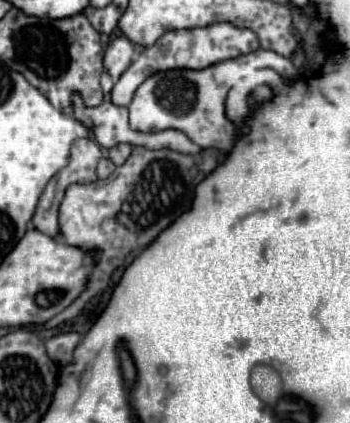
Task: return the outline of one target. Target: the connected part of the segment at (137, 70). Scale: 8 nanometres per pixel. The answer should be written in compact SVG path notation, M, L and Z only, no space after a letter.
M212 23L206 27L192 27L192 29L178 29L168 31L154 43L152 47L146 47L136 61L126 69L126 73L118 79L118 83L112 87L112 101L116 105L128 105L134 97L134 91L154 73L168 71L168 69L206 69L214 63L236 59L240 55L248 55L252 51L260 49L260 41L254 31L246 27L236 27L232 23Z

